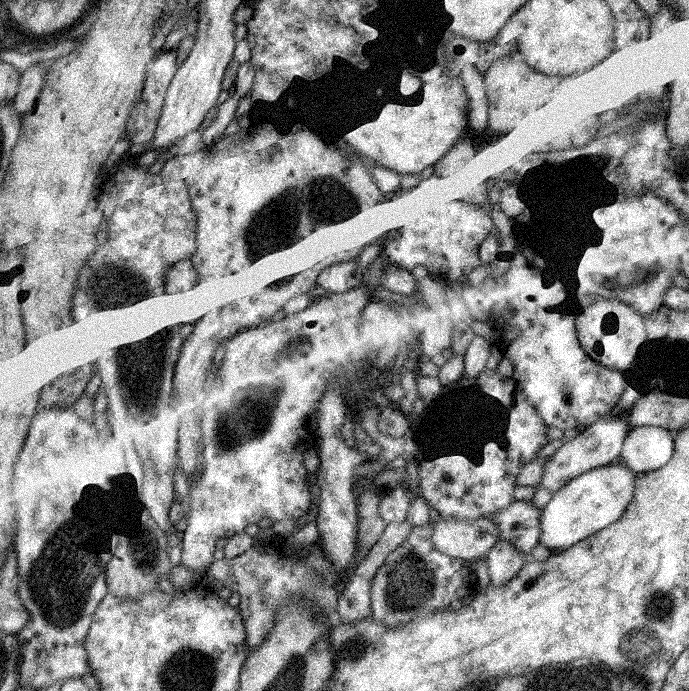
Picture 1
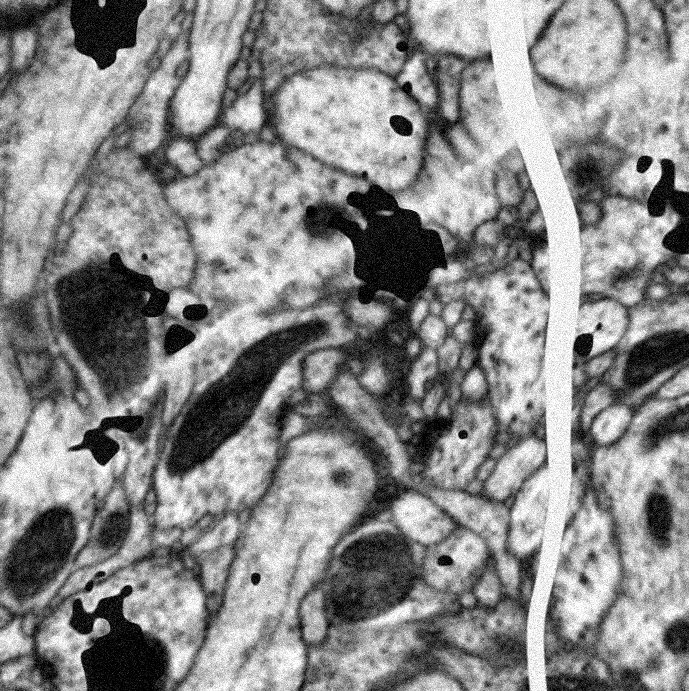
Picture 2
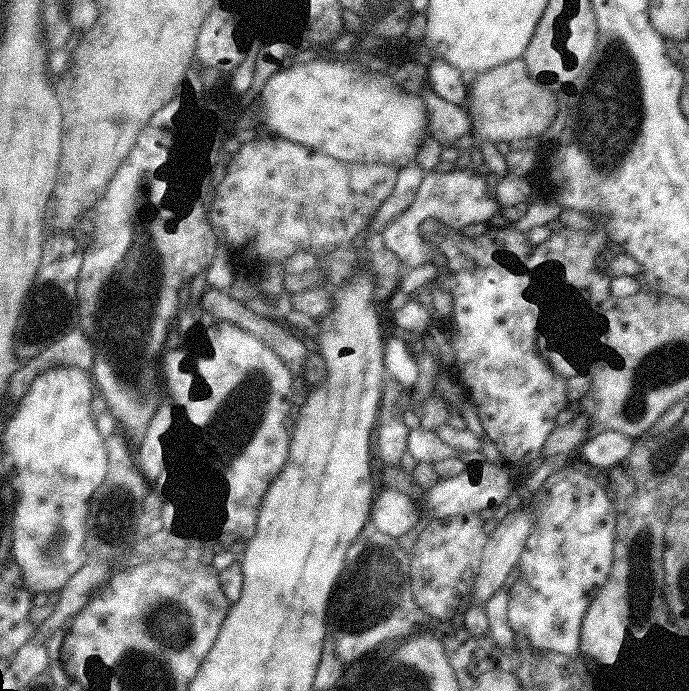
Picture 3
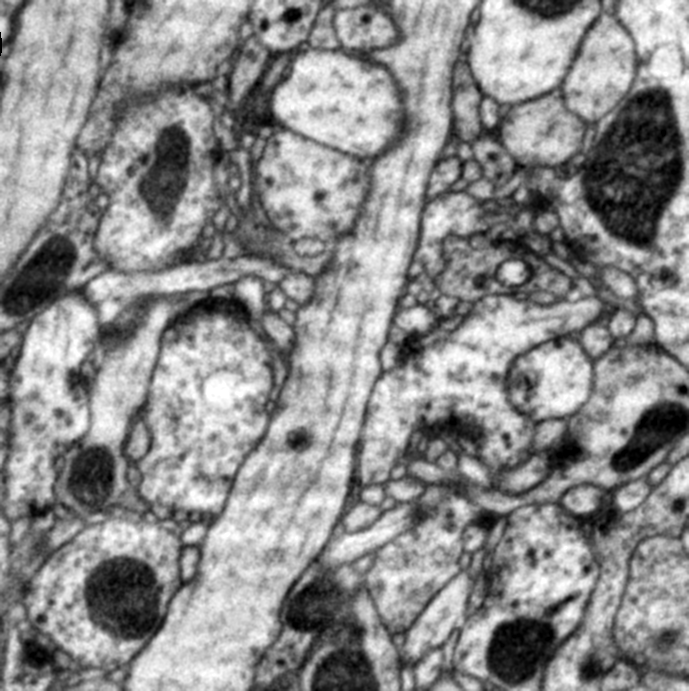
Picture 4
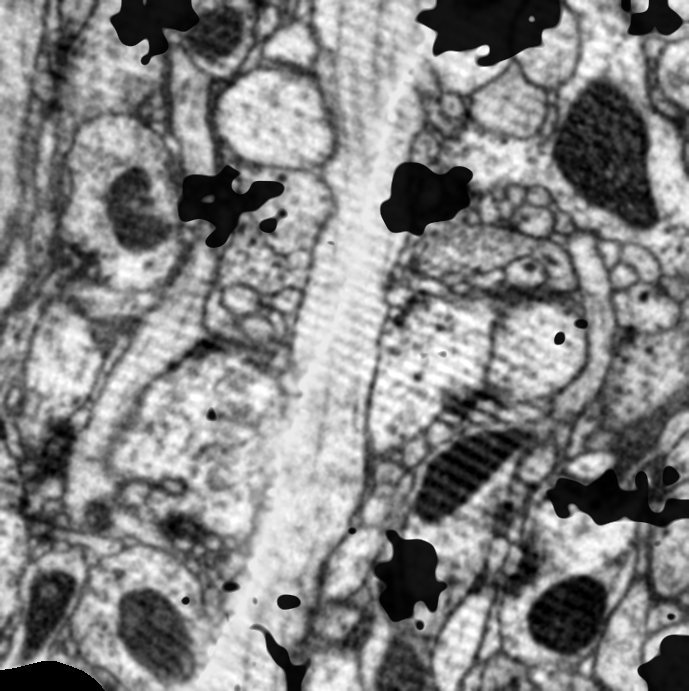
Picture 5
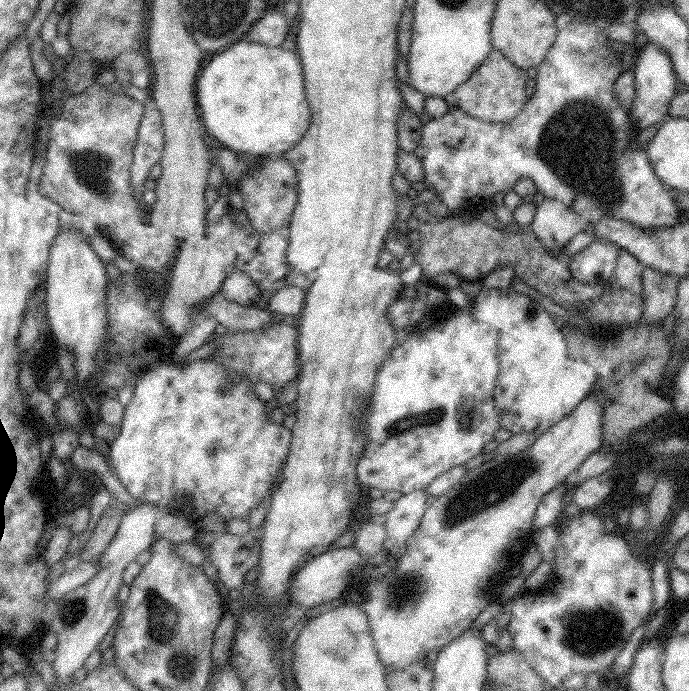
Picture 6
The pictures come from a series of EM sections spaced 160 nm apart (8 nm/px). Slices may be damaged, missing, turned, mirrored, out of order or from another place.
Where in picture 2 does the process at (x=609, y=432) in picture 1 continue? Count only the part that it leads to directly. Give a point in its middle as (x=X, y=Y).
(x=510, y=472)

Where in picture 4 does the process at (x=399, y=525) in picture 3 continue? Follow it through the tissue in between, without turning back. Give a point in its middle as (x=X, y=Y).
(x=361, y=516)

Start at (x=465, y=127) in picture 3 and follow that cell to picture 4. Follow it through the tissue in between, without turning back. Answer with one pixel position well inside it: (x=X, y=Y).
(x=466, y=95)

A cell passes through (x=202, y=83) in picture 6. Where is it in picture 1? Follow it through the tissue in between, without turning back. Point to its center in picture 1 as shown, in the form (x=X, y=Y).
(x=400, y=112)

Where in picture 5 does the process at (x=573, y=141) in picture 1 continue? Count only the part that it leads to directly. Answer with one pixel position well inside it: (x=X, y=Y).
(x=512, y=106)

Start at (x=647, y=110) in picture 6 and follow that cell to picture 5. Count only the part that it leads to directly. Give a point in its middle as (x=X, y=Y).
(x=679, y=66)

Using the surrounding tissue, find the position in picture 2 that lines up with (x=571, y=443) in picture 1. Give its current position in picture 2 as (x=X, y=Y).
(x=536, y=428)

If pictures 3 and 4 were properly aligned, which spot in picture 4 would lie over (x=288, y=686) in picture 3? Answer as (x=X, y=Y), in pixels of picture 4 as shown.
(x=236, y=673)

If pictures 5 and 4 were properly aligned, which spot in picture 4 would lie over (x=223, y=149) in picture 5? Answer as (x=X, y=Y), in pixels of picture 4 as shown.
(x=260, y=119)

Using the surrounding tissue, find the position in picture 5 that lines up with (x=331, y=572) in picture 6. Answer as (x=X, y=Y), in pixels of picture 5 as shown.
(x=324, y=575)

